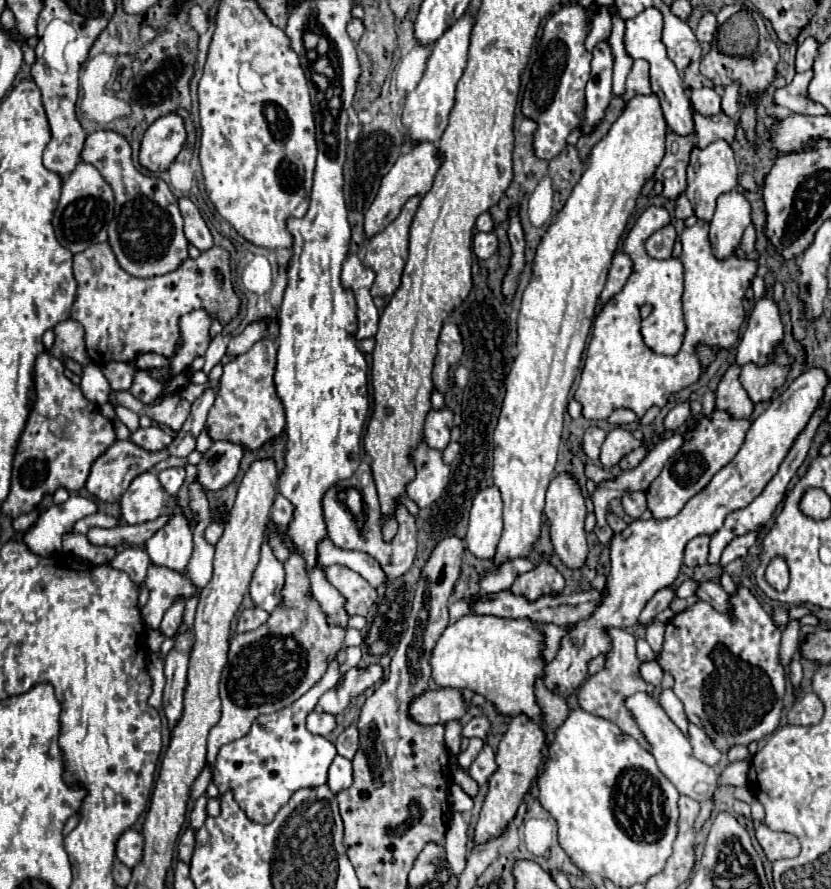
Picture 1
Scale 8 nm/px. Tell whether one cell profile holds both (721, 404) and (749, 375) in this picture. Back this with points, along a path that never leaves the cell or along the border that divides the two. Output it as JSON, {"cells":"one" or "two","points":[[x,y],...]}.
{"cells":"two","points":[[741,367],[740,382],[746,389],[746,392],[751,395],[752,402],[755,405]]}

